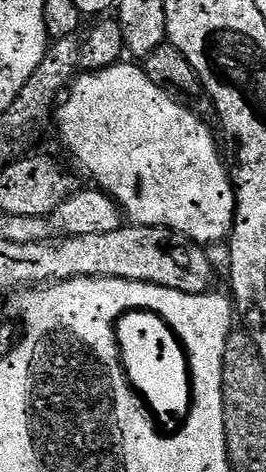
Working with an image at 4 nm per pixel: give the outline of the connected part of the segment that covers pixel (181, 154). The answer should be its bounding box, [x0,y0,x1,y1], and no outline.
[55,62,235,246]

